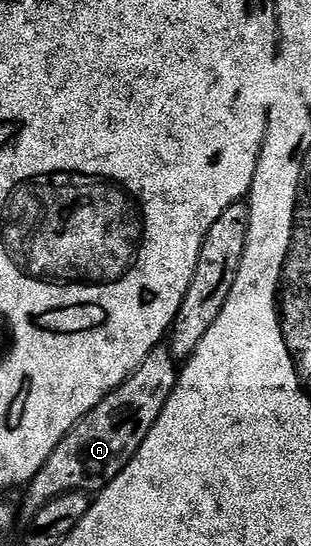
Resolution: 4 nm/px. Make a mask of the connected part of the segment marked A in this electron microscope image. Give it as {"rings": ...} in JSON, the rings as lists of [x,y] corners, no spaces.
{"rings":[[[156,351],[145,355],[145,359],[141,359],[141,367],[137,367],[133,375],[126,377],[122,385],[116,387],[109,395],[105,395],[105,399],[101,399],[101,403],[97,403],[97,407],[93,407],[89,415],[81,418],[67,432],[67,437],[61,439],[61,443],[57,443],[57,447],[53,447],[53,455],[45,459],[41,471],[37,471],[35,478],[28,481],[25,486],[27,494],[23,497],[23,509],[21,505],[22,516],[24,513],[24,518],[34,517],[38,509],[66,493],[82,491],[91,495],[113,483],[113,479],[117,479],[117,475],[121,475],[124,467],[131,462],[133,455],[137,455],[141,443],[145,443],[145,435],[153,431],[153,423],[157,423],[157,419],[165,411],[165,403],[169,403],[169,395],[173,395],[173,387],[179,375],[180,370],[177,368],[175,357],[169,351]]]}

